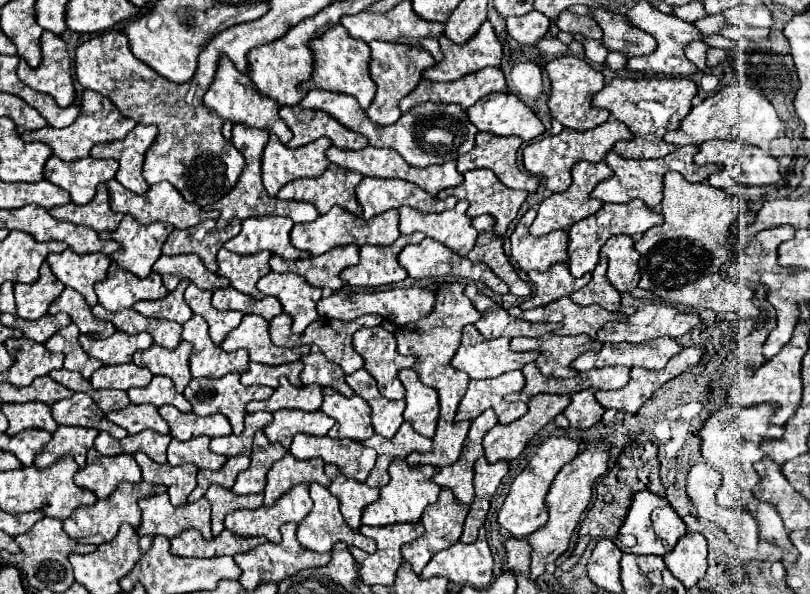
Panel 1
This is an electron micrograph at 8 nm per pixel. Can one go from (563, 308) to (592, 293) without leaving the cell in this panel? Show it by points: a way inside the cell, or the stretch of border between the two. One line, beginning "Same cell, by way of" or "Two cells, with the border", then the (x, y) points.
Two cells, with the border (570, 296), (570, 299), (572, 299), (574, 303), (577, 303), (581, 306), (598, 304), (600, 305), (600, 307), (603, 307), (608, 311), (622, 312)

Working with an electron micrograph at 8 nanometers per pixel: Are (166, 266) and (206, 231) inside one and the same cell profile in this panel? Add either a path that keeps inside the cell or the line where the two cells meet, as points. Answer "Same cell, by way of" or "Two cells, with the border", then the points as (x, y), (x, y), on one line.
Two cells, with the border (163, 254), (169, 256), (183, 254), (197, 255), (202, 260), (202, 263), (204, 263), (204, 265), (210, 271), (217, 273)

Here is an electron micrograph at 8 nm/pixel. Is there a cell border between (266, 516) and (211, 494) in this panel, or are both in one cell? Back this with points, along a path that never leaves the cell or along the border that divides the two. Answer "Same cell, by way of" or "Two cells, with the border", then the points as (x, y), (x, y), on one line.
Two cells, with the border (225, 528), (225, 518), (228, 516), (228, 513), (232, 513), (232, 511), (239, 510), (254, 510), (263, 506)

